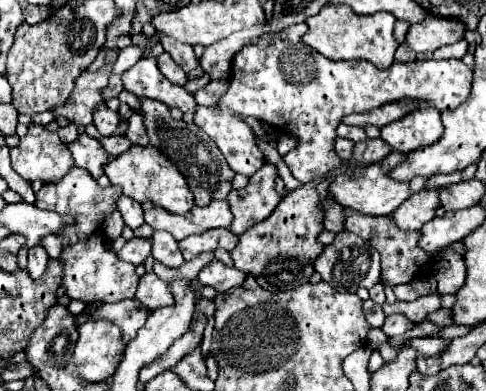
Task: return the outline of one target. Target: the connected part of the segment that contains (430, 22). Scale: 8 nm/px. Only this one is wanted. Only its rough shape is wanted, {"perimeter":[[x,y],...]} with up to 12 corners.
{"perimeter":[[427,14],[413,24],[407,44],[415,52],[433,52],[465,36],[453,18]]}

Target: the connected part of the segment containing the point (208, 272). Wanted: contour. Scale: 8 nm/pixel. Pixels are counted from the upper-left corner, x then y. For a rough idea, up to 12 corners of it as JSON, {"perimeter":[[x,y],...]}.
{"perimeter":[[209,262],[197,276],[217,292],[245,282],[245,274],[223,262]]}

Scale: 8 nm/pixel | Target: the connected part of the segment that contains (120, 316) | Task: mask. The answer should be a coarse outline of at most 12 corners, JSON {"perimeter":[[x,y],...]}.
{"perimeter":[[141,302],[101,304],[91,318],[105,318],[133,340],[149,312]]}

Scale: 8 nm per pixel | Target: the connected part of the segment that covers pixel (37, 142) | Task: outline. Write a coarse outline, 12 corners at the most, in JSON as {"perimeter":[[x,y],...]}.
{"perimeter":[[29,126],[11,150],[13,170],[29,182],[57,182],[75,166],[55,132]]}

